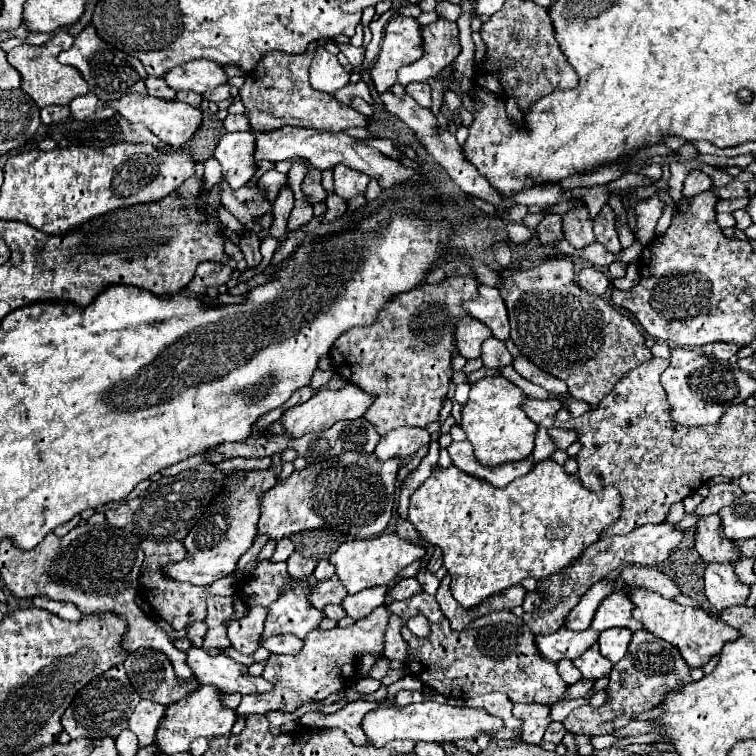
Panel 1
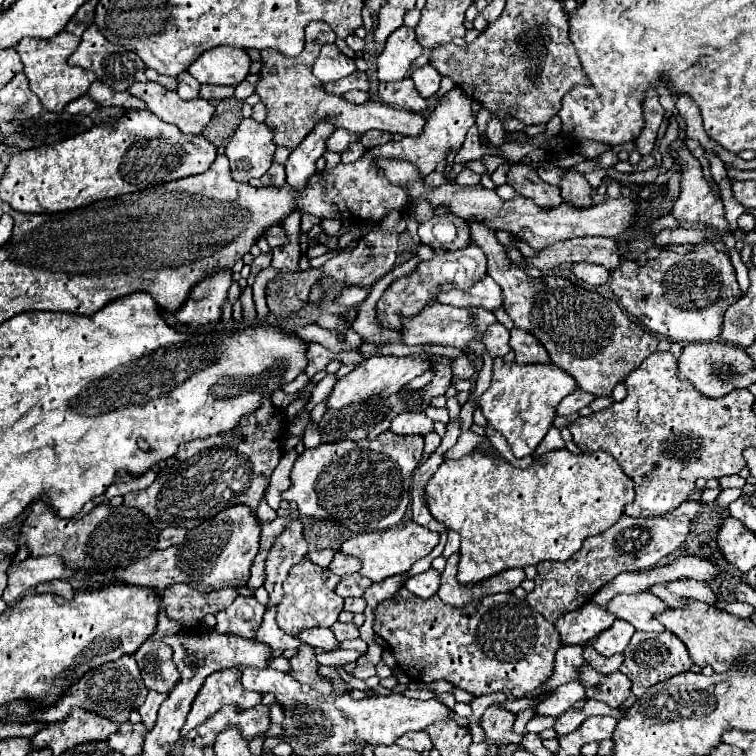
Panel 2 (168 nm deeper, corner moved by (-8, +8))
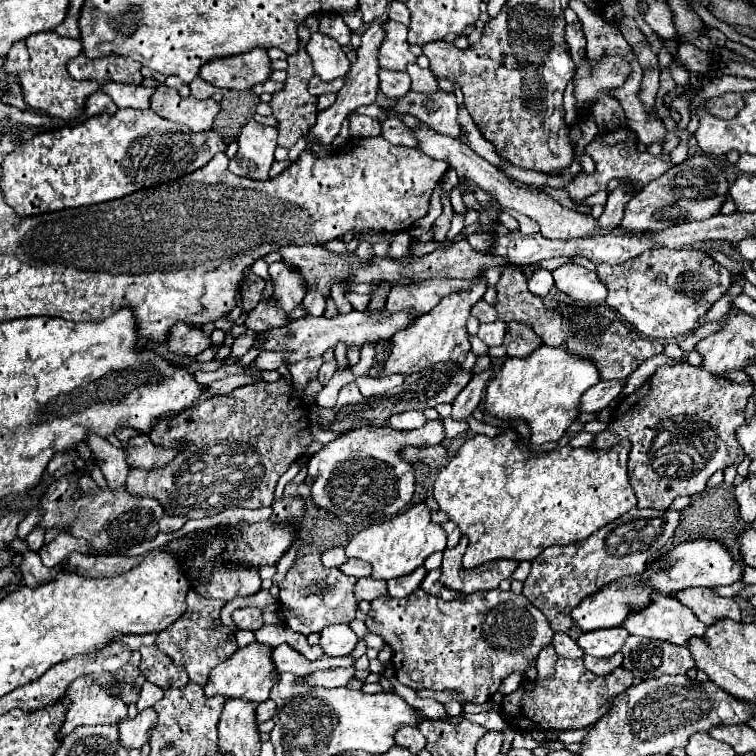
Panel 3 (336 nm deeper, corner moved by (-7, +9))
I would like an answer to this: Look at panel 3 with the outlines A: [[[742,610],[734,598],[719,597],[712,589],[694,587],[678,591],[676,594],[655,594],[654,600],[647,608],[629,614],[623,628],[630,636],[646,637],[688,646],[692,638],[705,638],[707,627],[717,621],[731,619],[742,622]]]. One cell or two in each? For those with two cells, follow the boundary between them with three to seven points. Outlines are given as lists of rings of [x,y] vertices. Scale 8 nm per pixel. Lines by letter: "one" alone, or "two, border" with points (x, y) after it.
A: two, border (672, 595), (685, 604), (706, 627)

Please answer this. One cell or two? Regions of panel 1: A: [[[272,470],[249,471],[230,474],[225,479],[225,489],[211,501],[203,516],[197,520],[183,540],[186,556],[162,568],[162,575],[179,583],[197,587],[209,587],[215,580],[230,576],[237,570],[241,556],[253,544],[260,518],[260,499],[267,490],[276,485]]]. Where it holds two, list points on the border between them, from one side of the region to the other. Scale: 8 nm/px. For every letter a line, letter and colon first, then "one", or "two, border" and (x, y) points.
A: one

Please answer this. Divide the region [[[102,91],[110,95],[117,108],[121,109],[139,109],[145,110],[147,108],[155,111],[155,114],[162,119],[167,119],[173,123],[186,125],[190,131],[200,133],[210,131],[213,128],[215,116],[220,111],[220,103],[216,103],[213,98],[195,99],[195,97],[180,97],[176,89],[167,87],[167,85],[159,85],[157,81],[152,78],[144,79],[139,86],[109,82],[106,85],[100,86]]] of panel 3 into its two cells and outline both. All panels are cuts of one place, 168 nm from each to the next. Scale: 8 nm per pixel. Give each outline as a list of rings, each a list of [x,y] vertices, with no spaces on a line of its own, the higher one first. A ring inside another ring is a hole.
[[[153,78],[144,79],[142,85],[154,89],[150,109],[157,116],[186,125],[194,133],[212,130],[215,116],[220,111],[220,103],[216,103],[213,98],[199,100],[191,96],[180,97],[176,89],[159,85]]]
[[[109,82],[106,85],[100,86],[102,91],[110,95],[117,108],[121,109],[139,109],[145,110],[150,108],[151,97],[154,89],[152,87],[122,84]]]

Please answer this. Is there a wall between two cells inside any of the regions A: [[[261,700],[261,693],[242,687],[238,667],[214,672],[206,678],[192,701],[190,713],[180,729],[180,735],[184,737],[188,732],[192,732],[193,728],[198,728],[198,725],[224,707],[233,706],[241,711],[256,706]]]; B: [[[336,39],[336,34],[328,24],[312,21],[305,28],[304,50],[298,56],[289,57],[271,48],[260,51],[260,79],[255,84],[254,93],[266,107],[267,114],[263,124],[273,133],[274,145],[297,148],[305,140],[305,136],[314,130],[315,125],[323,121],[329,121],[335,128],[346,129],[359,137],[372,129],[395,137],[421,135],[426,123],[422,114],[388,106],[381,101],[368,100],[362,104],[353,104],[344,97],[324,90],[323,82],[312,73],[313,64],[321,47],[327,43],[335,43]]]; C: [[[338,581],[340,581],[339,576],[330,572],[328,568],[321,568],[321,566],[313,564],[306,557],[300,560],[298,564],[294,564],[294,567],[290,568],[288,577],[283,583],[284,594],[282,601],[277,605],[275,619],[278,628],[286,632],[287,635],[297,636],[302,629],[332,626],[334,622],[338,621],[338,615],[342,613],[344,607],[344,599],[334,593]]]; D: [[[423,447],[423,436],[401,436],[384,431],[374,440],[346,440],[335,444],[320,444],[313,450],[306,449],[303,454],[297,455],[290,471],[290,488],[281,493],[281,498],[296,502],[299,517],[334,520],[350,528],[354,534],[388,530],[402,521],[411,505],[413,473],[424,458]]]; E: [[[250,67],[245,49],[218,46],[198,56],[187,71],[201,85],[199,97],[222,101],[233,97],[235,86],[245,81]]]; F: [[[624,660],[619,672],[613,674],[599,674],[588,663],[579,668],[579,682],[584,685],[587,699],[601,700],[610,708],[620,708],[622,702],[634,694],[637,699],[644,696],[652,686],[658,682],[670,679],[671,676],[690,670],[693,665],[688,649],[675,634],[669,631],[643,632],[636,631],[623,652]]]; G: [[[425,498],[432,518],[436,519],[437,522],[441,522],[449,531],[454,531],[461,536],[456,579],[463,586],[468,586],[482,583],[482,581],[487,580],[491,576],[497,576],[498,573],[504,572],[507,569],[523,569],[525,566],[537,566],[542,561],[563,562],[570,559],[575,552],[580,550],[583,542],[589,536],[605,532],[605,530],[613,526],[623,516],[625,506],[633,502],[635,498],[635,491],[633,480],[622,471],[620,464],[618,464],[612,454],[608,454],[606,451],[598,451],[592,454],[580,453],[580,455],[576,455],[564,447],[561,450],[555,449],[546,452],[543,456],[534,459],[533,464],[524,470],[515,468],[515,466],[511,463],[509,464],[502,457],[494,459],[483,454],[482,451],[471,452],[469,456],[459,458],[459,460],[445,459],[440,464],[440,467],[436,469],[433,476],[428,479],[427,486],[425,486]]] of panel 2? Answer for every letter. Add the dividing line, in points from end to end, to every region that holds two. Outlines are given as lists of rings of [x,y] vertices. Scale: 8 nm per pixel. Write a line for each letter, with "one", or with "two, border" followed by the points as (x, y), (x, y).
A: one
B: one
C: one
D: one
E: two, border (201, 85), (228, 84), (234, 87)
F: two, border (619, 671), (630, 681), (631, 692)
G: one

